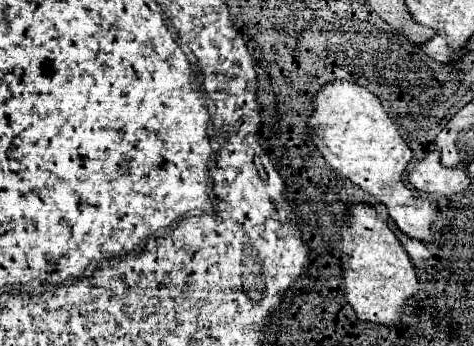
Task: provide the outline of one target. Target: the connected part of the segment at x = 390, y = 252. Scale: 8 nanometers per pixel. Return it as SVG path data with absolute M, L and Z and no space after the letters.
M351 202L349 206L353 208L349 210L349 224L341 230L345 284L343 296L359 320L369 320L385 326L397 324L405 300L417 290L417 274L413 262L373 206L365 202Z

